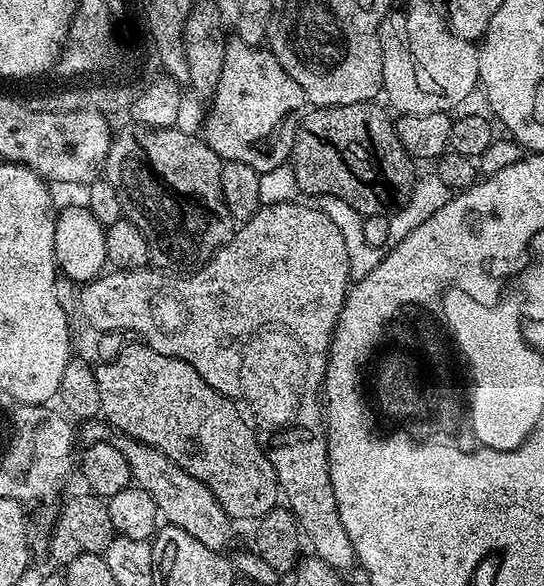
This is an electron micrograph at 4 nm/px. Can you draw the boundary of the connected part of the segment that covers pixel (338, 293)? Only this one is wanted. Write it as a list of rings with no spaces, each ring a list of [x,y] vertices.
[[[299,200],[278,203],[277,205],[264,205],[252,216],[249,221],[243,222],[233,232],[232,237],[222,248],[215,253],[205,265],[184,275],[169,275],[155,267],[142,269],[112,269],[87,282],[80,293],[80,313],[100,333],[109,333],[115,329],[129,335],[137,333],[139,340],[154,351],[162,355],[170,355],[190,363],[210,387],[214,387],[223,397],[230,397],[237,402],[247,405],[256,405],[252,397],[256,397],[256,377],[260,377],[260,365],[288,365],[288,337],[320,337],[320,345],[324,345],[324,337],[332,337],[340,312],[344,307],[344,300],[350,288],[350,270],[348,268],[348,252],[346,239],[342,239],[342,231],[330,223],[330,219],[315,204],[300,205]]]

